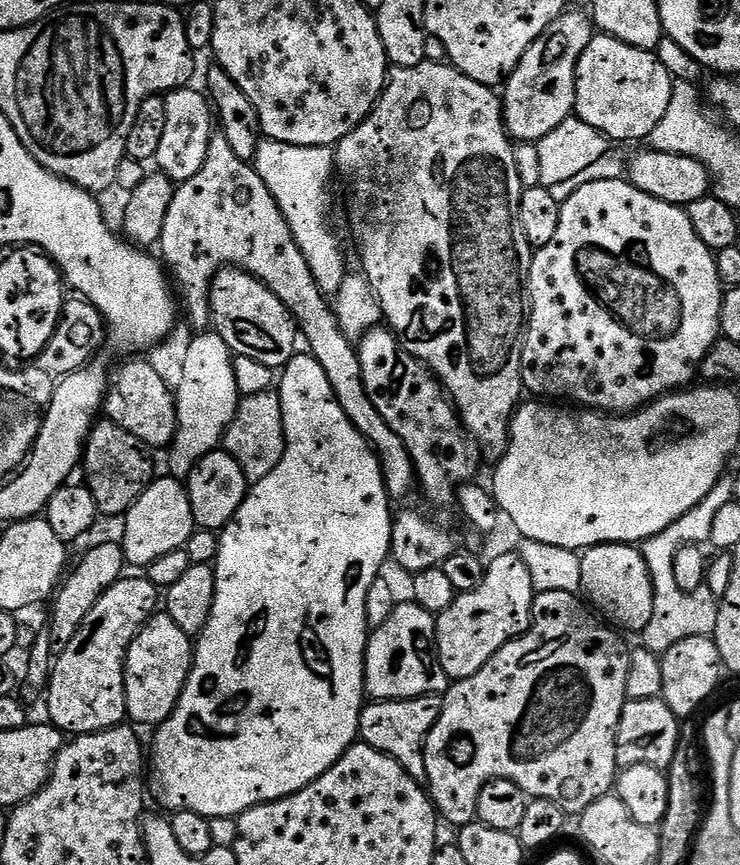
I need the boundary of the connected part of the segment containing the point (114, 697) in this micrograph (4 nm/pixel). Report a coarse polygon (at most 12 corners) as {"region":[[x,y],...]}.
{"region":[[114,582],[55,657],[47,719],[125,723],[124,663],[161,589]]}

